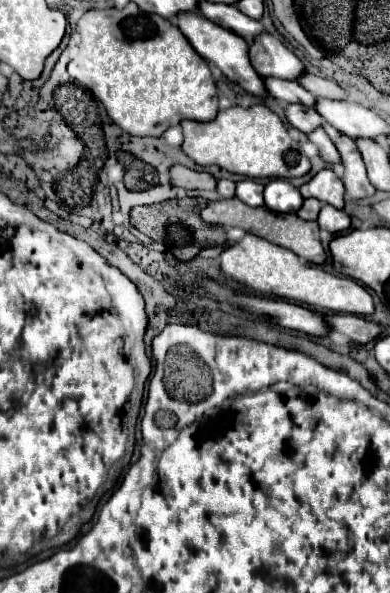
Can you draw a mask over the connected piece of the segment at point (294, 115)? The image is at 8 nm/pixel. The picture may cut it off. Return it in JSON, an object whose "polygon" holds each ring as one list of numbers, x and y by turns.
{"polygon":[[289,104,285,108,285,116,289,120,289,124,297,130,301,130,303,134,311,134,313,130,317,130,317,126,323,124,323,118,317,114,317,110,301,106,301,104]]}

